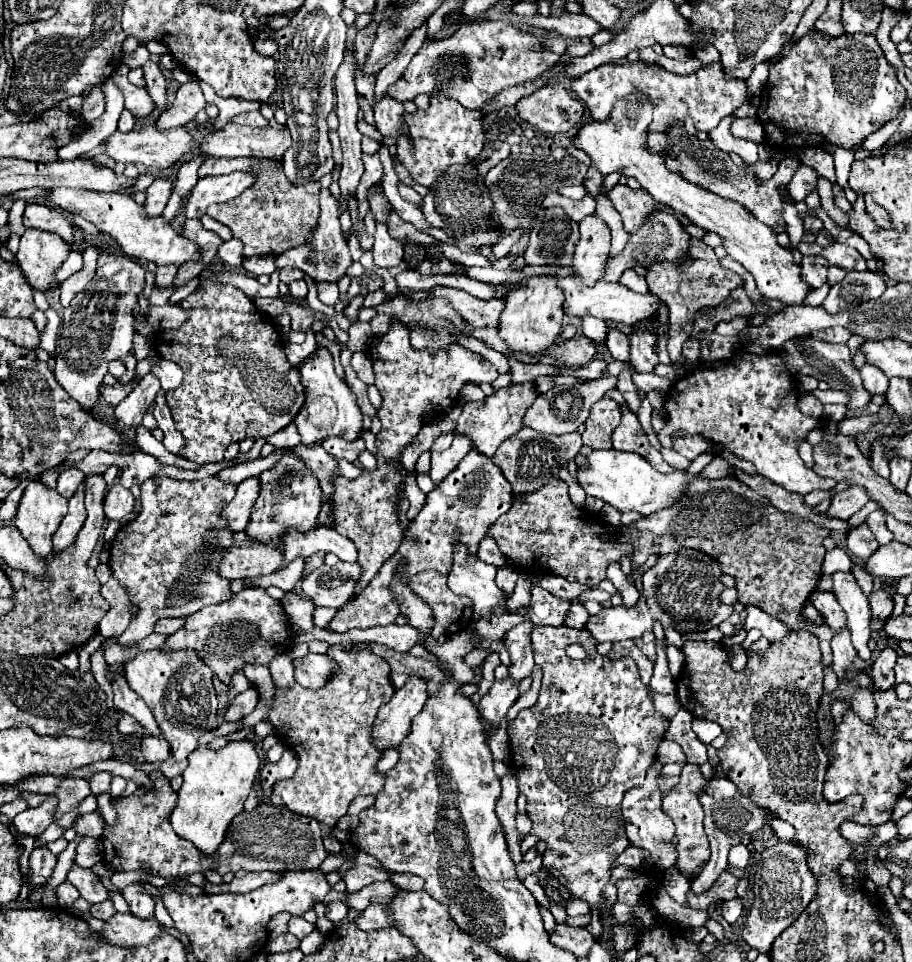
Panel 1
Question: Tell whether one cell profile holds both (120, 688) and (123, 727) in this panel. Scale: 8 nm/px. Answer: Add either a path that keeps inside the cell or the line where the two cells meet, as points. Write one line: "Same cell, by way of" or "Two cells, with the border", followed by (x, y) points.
Two cells, with the border (118, 712), (123, 711), (133, 716), (147, 730), (149, 736)

